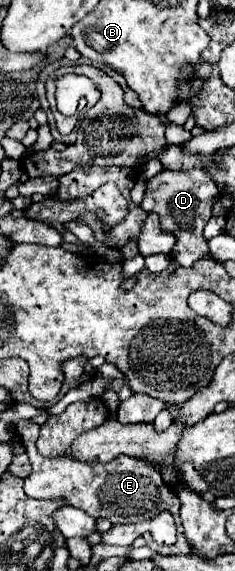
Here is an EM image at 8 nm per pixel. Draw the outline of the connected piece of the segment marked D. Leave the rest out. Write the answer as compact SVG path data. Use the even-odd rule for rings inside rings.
M163 169L153 179L147 181L147 191L145 191L141 207L147 213L161 215L161 227L167 233L173 233L177 239L177 245L173 247L171 257L179 265L191 267L191 263L195 263L197 259L211 257L207 239L203 237L203 227L209 221L209 217L213 213L213 203L217 199L219 199L219 189L209 173L205 173L201 169L191 169L191 171Z

